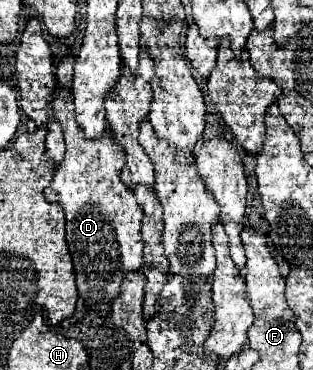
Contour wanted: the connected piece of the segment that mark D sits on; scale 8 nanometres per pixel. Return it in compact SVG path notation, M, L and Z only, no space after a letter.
M57 86L55 90L55 100L53 100L53 110L55 118L63 126L65 134L65 156L59 162L51 184L45 188L45 198L49 202L57 202L65 210L65 220L67 220L67 244L73 264L75 264L75 276L77 276L77 288L79 296L85 300L85 304L101 304L101 308L95 308L101 316L109 312L109 302L117 298L121 280L125 276L123 270L139 270L143 266L143 236L141 236L141 218L143 210L137 206L133 190L123 186L119 172L125 164L123 150L111 142L111 134L103 134L103 138L85 138L81 126L75 122L75 108L71 102L71 92L65 90L63 86Z

